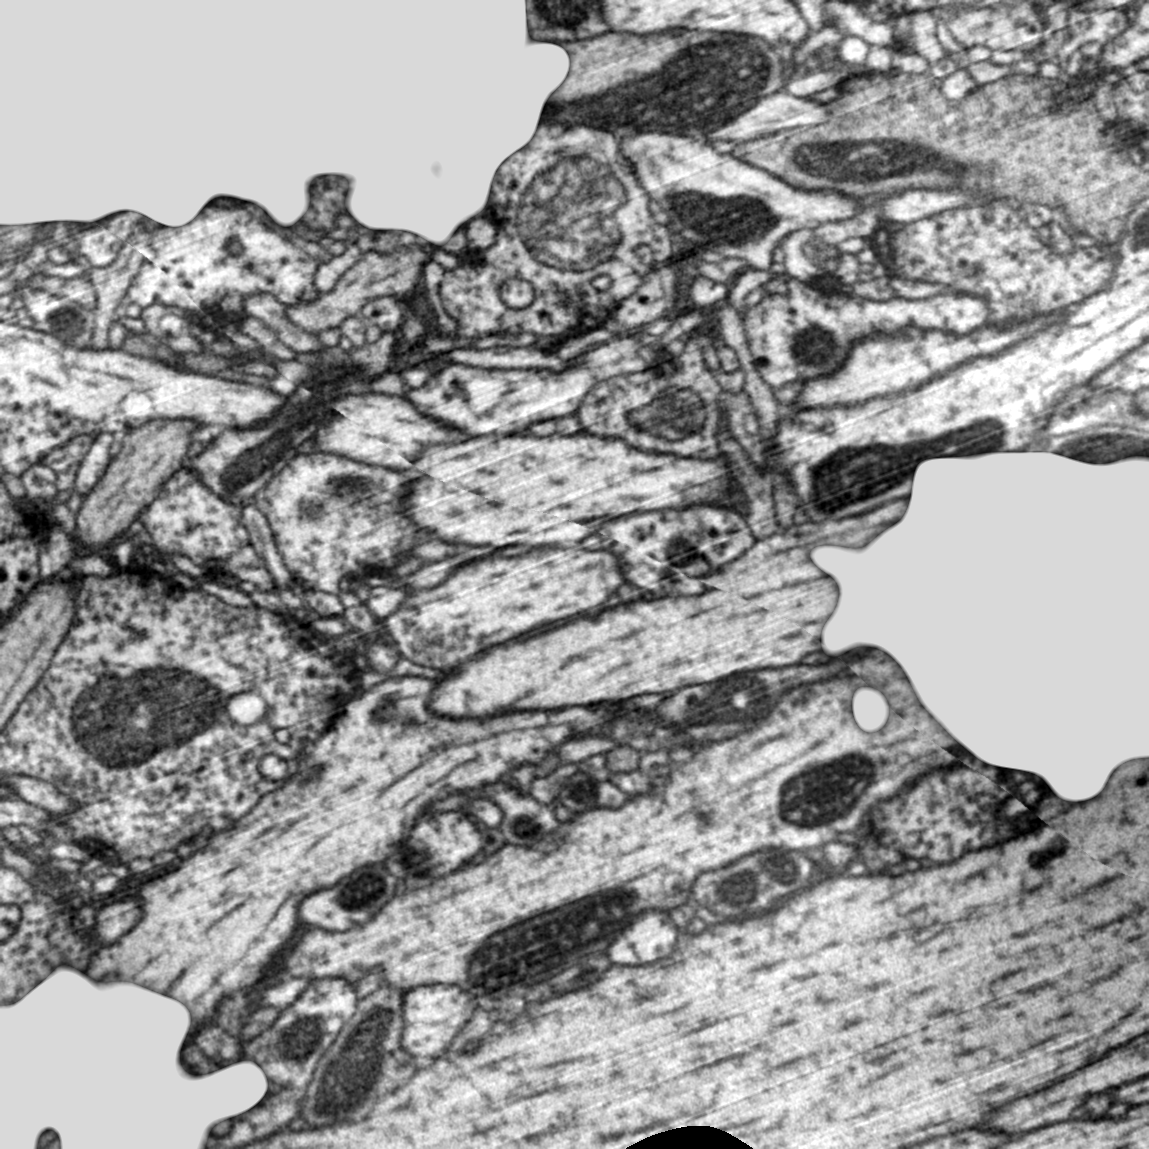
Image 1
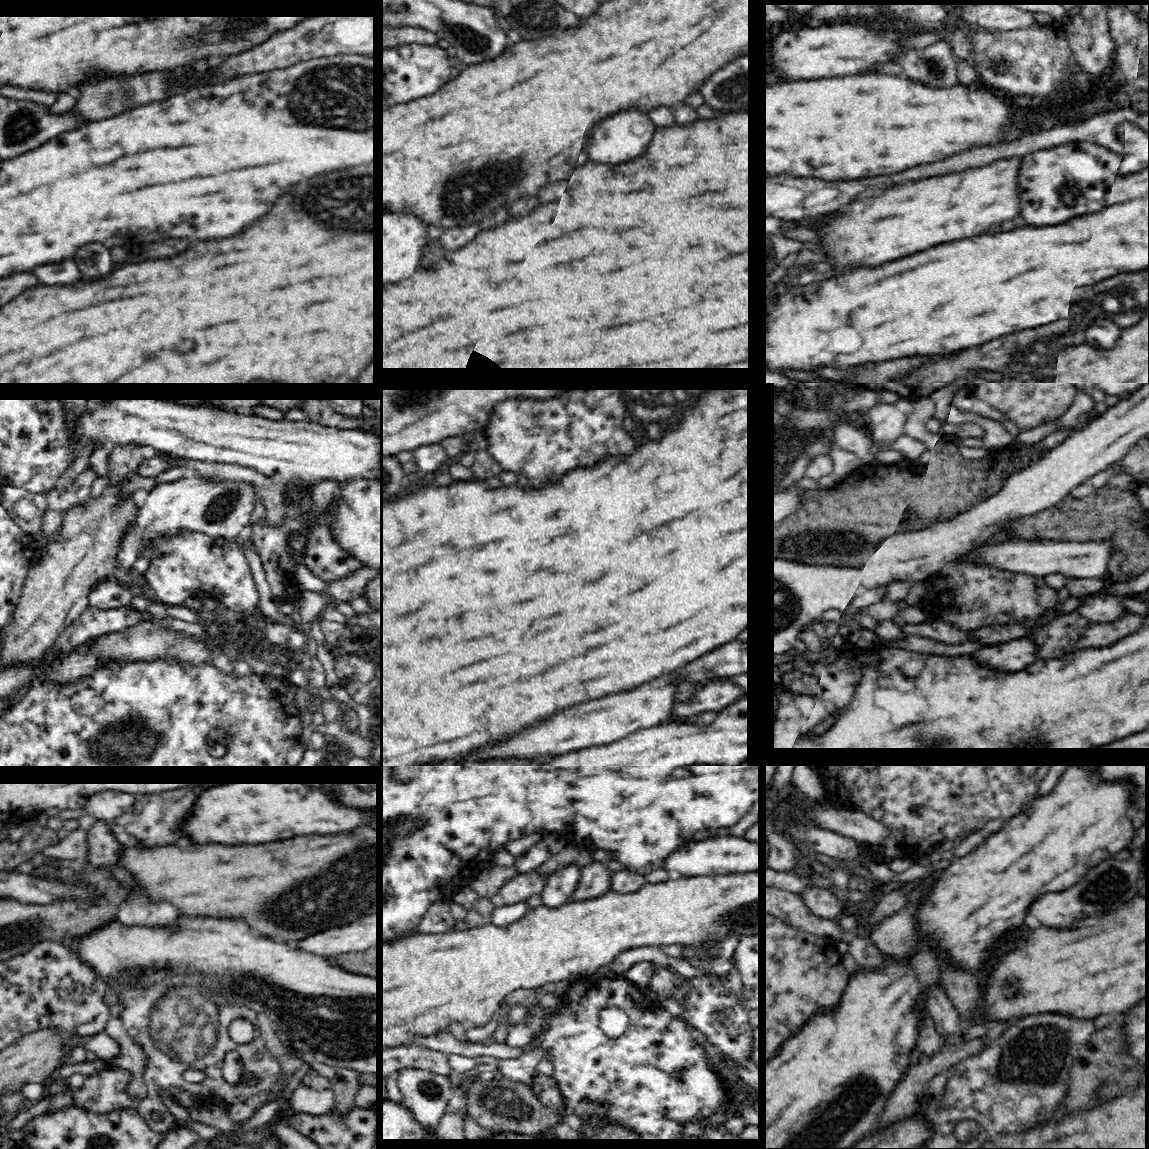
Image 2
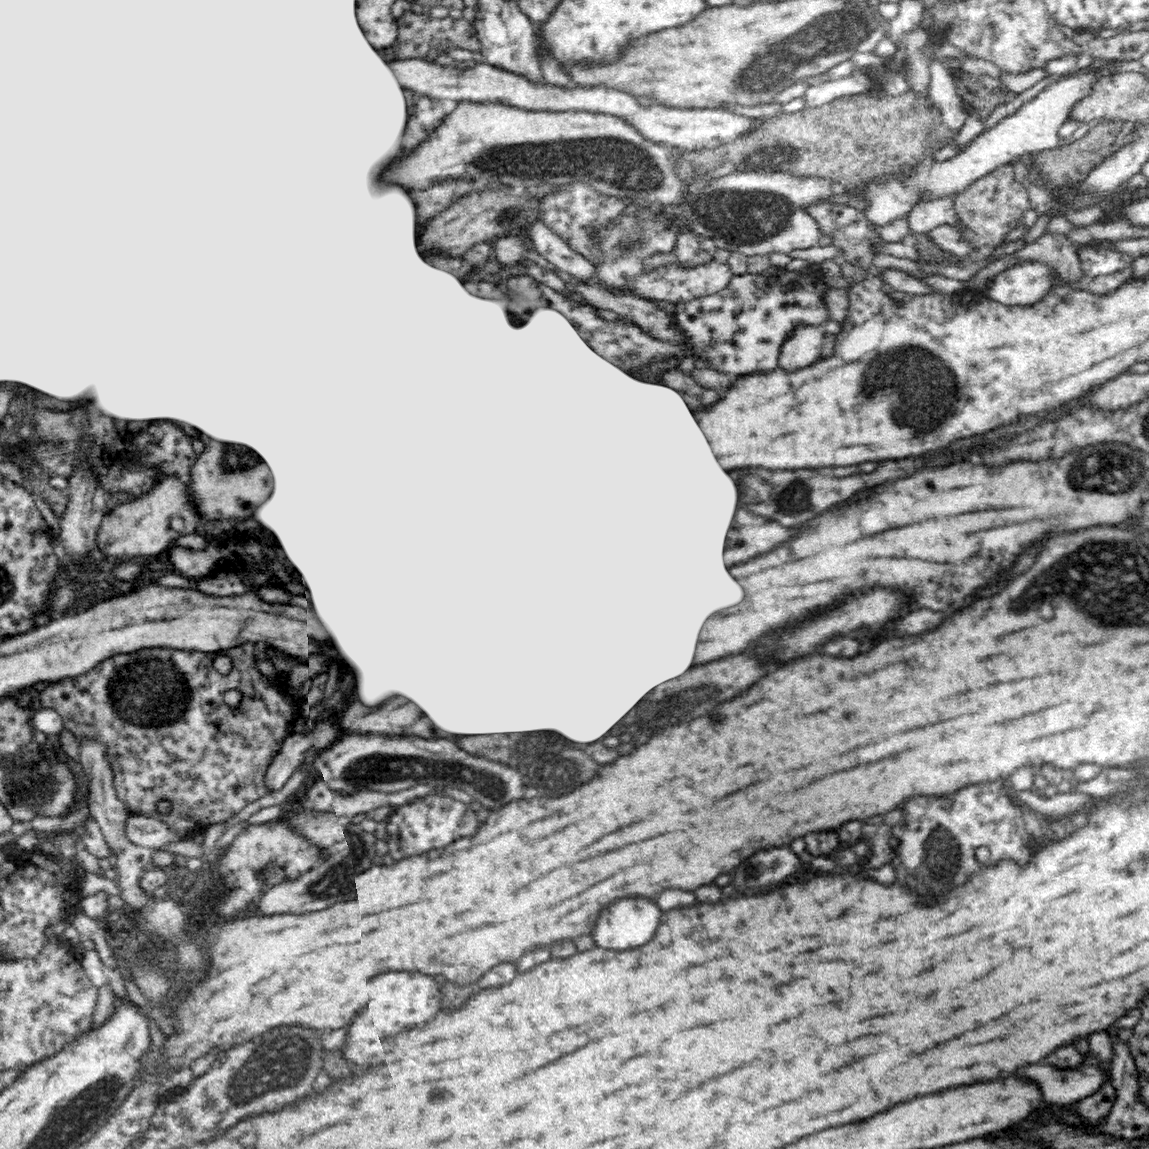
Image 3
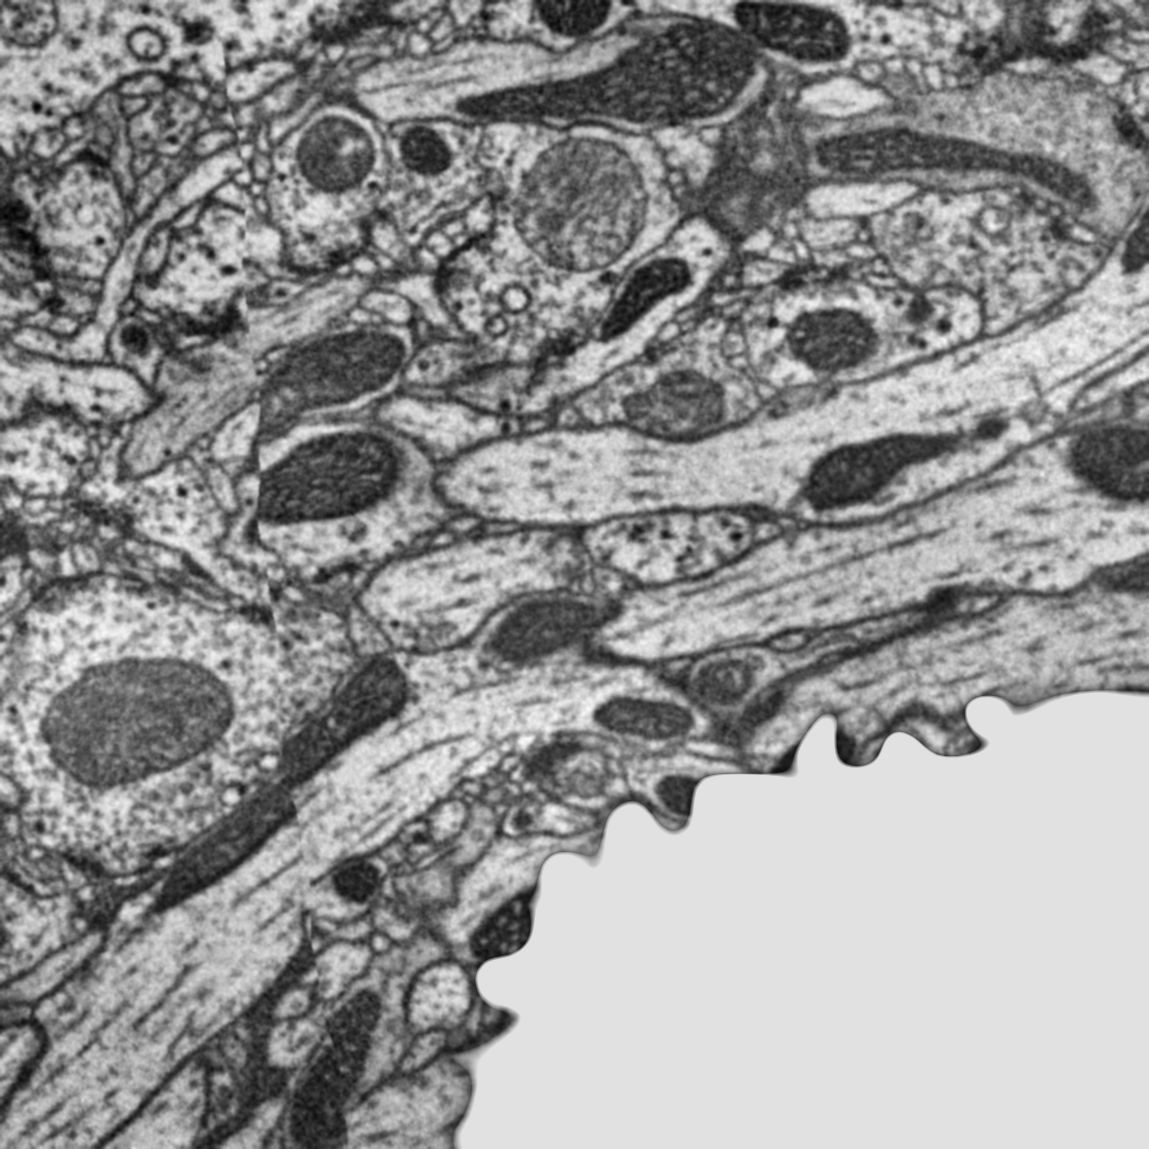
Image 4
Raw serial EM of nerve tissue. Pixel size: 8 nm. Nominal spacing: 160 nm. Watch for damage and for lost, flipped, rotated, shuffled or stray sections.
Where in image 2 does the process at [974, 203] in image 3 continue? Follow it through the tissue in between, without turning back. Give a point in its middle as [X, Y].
[969, 596]

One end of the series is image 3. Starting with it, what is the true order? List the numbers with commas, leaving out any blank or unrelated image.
3, 2, 1, 4

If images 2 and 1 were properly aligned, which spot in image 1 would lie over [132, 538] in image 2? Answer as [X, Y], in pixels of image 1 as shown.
[151, 510]

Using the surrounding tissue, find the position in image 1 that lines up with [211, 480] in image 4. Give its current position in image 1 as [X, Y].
[218, 471]

